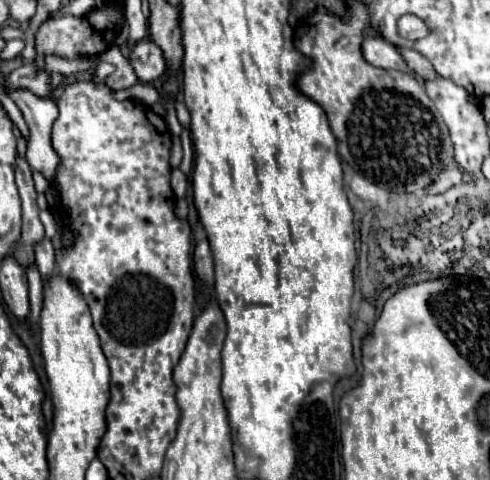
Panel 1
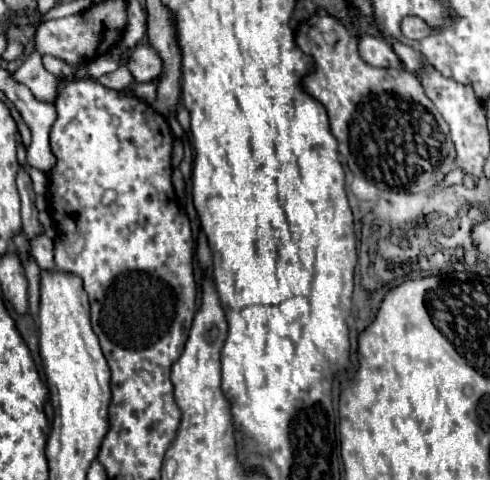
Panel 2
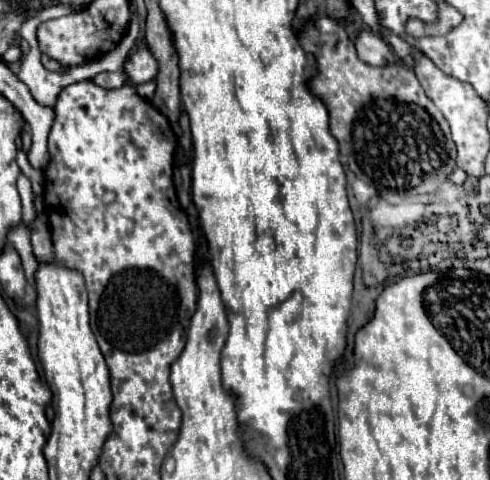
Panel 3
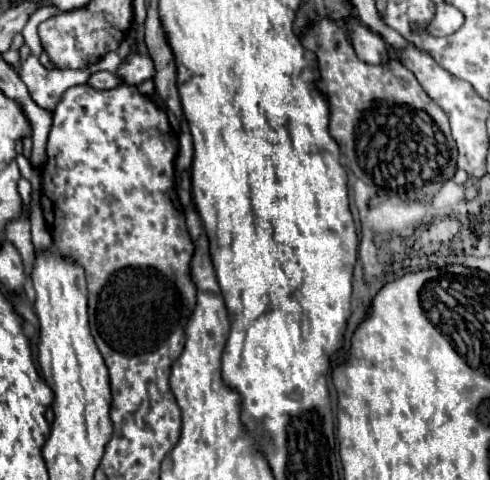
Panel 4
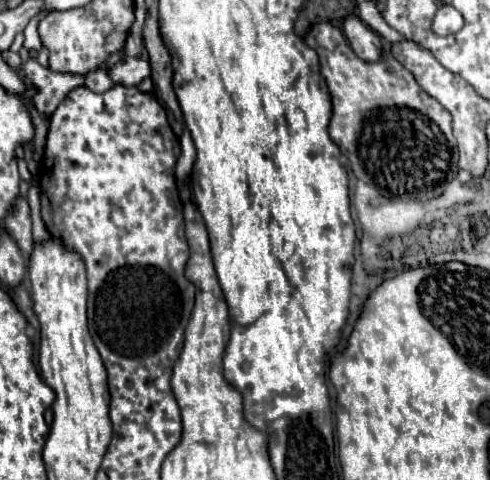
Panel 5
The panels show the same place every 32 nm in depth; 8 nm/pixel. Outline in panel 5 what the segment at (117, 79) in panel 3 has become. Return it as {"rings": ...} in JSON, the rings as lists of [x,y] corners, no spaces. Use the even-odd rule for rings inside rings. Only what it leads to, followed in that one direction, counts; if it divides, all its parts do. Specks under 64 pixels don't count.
{"rings":[[[96,70],[96,72],[88,72],[84,78],[84,86],[92,92],[106,92],[108,88],[114,86],[114,82],[110,80],[106,70]]]}

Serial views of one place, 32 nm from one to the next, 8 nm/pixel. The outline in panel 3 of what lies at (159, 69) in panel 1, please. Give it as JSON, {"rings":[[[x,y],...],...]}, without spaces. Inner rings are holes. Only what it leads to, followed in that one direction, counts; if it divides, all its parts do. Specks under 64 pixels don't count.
{"rings":[[[138,48],[126,58],[126,64],[122,66],[122,70],[128,76],[130,84],[142,84],[156,78],[158,64],[148,48]]]}

